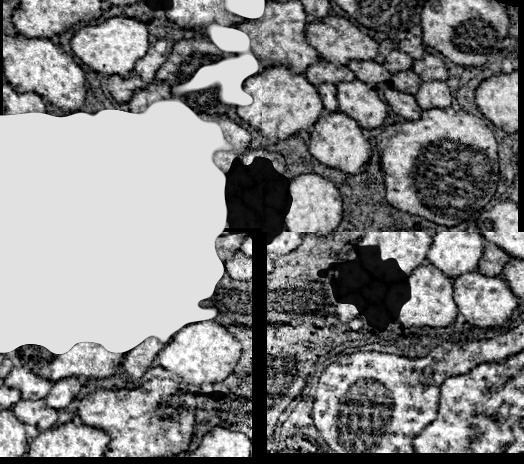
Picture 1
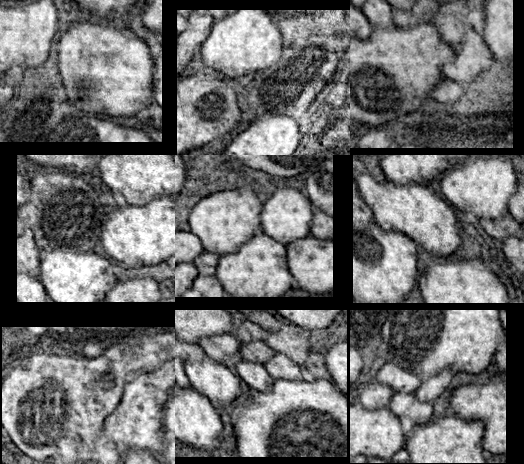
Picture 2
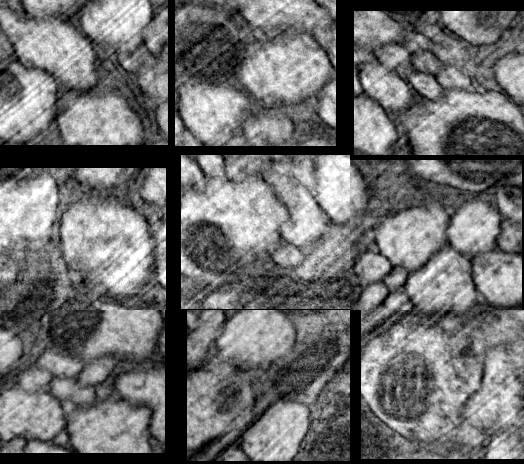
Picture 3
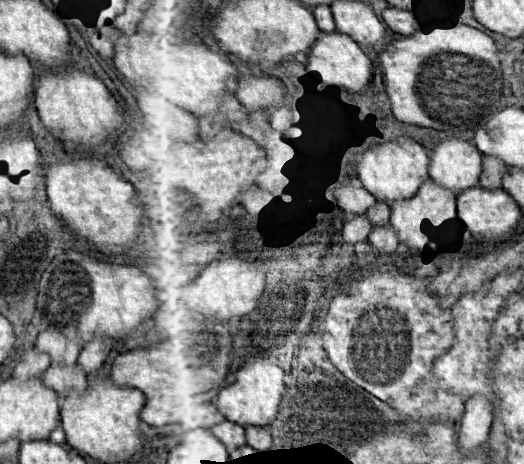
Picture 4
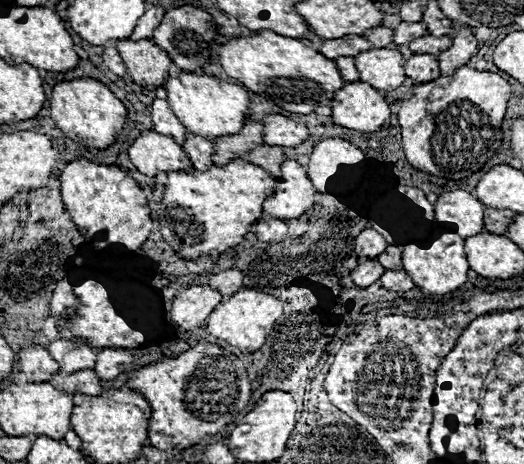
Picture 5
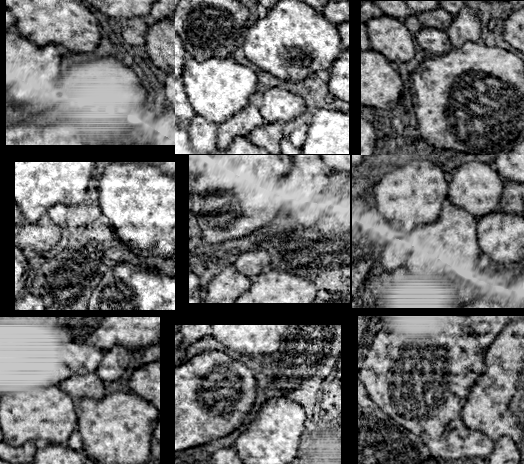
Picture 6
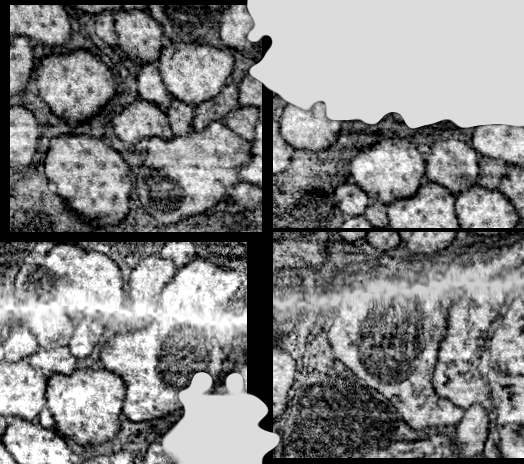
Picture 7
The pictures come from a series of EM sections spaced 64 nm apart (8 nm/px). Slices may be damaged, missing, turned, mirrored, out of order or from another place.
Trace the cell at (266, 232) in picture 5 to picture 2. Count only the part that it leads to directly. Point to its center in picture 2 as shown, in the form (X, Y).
(450, 92)

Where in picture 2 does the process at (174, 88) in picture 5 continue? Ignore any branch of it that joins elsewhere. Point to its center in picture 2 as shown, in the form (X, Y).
(77, 282)

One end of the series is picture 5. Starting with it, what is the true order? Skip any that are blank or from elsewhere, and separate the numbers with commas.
5, 7, 6, 4, 1, 3, 2

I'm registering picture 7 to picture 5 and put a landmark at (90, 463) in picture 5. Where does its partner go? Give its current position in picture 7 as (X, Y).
(64, 438)

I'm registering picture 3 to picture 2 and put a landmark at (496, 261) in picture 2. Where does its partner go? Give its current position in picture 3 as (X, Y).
(133, 97)

